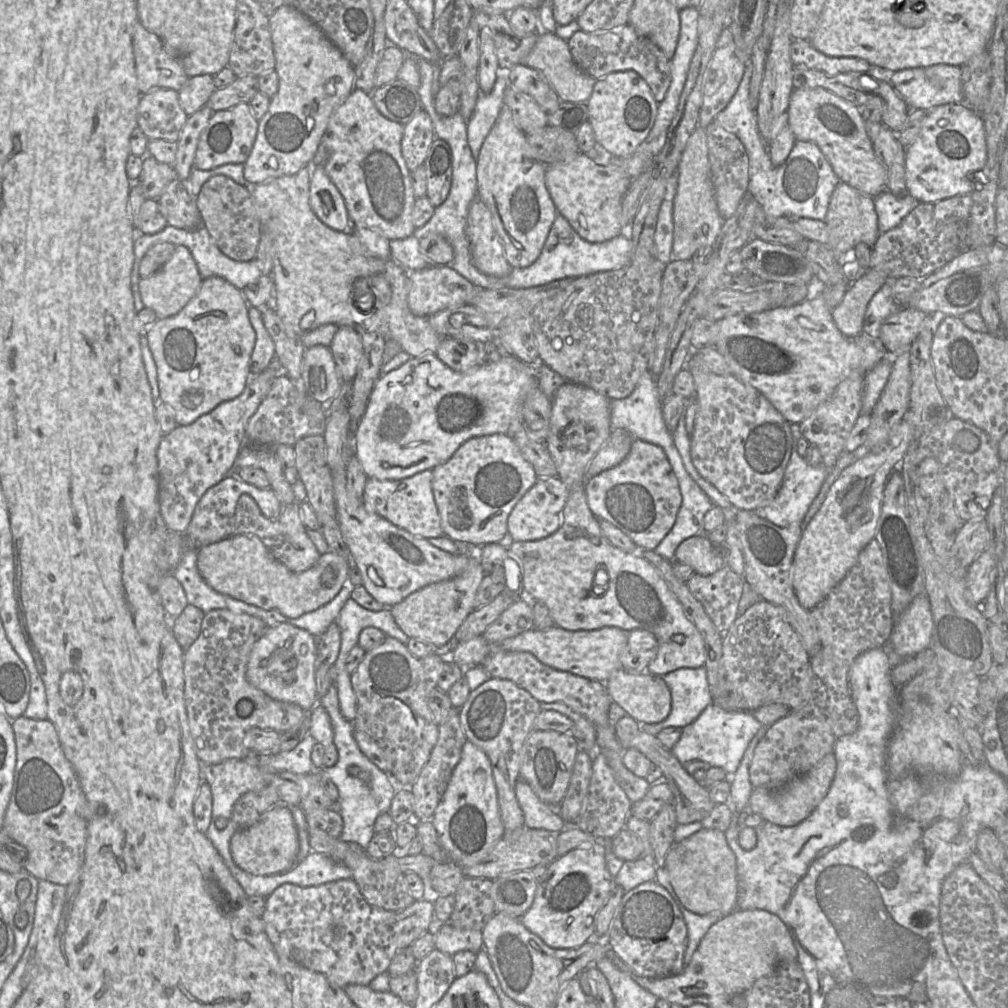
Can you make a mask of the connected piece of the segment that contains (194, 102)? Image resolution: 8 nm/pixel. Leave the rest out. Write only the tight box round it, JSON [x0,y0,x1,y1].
[178,75,216,116]

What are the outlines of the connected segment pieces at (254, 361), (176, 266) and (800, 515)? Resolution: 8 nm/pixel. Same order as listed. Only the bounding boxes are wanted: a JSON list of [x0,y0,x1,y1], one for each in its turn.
[[248,306,276,376],[139,245,202,319],[753,441,830,527]]

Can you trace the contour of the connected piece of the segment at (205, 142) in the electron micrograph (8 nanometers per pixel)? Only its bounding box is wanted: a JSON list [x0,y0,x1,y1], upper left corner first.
[195,103,258,170]

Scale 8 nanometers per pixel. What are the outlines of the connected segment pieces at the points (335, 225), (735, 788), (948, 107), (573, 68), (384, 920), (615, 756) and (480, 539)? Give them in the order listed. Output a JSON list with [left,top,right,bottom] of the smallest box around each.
[[309,166,352,232],[730,726,770,813],[905,103,987,203],[523,32,596,103],[261,878,435,989],[482,650,650,803],[432,434,537,547]]

